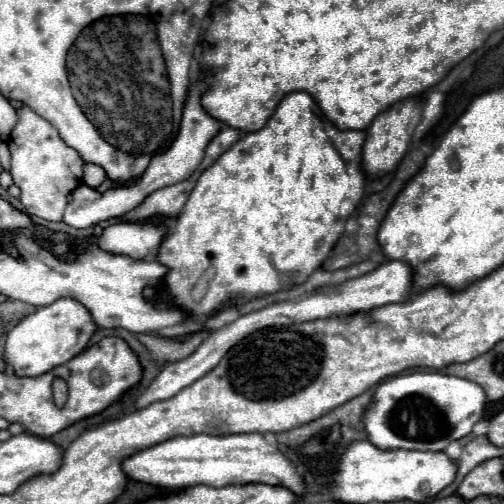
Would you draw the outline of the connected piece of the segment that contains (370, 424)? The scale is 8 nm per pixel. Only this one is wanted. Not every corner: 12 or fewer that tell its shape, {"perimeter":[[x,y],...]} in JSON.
{"perimeter":[[438,372],[384,380],[362,422],[380,450],[444,450],[484,390]]}

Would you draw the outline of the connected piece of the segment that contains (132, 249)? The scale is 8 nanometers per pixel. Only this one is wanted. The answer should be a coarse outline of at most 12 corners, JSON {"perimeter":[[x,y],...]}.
{"perimeter":[[116,222],[102,236],[100,248],[142,260],[156,254],[162,226]]}

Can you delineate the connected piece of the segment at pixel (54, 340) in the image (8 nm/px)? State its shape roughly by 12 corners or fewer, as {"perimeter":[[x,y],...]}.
{"perimeter":[[72,298],[18,322],[4,362],[42,376],[80,354],[96,324]]}

